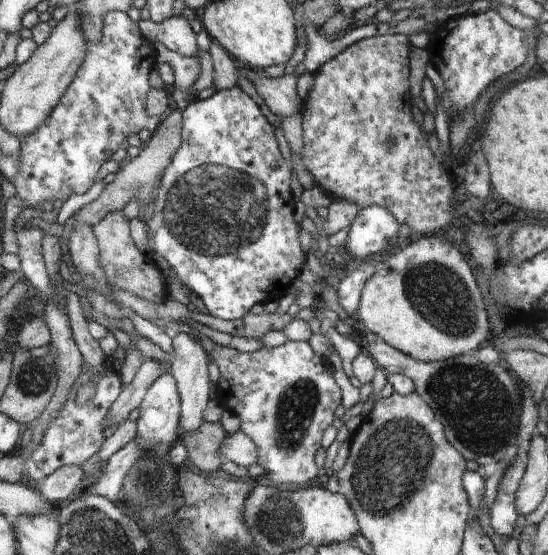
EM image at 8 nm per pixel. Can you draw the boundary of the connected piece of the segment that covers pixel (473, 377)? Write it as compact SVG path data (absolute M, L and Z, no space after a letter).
M355 335L356 342L361 347L361 350L366 352L375 362L377 367L383 368L385 373L401 373L410 378L414 382L414 390L419 393L419 396L423 397L423 400L434 410L436 416L445 424L445 431L448 440L454 445L459 452L462 453L467 460L475 460L480 465L489 463L498 463L503 460L505 453L509 447L517 446L517 442L520 439L520 415L522 414L522 394L521 394L521 384L520 380L515 377L501 362L497 363L484 363L480 361L476 354L471 356L454 356L453 358L448 358L442 361L435 361L428 363L427 361L421 362L415 360L408 356L408 354L403 354L400 350L395 350L392 346L389 346L385 341L381 342L371 342L369 343L364 336Z

